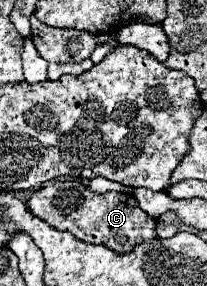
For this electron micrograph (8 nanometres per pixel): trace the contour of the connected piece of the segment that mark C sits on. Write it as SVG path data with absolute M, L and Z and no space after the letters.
M66 178L54 180L30 194L26 200L30 212L48 222L56 230L70 232L82 242L104 244L114 252L130 252L134 246L156 238L156 220L140 210L136 198L126 192L92 192L82 180Z

